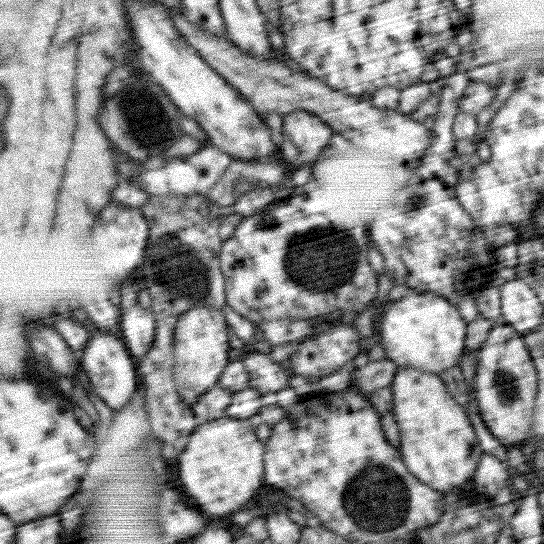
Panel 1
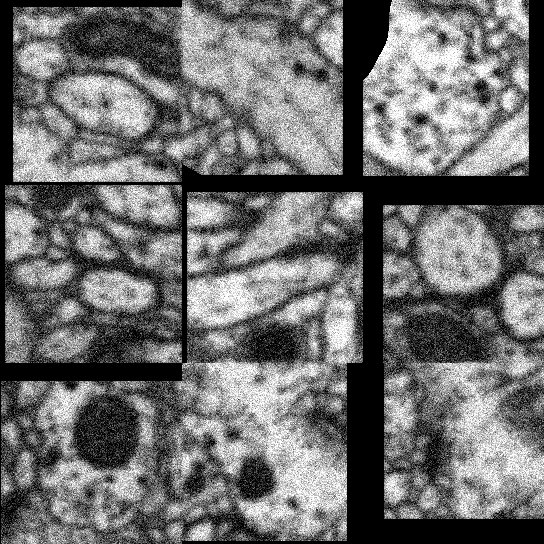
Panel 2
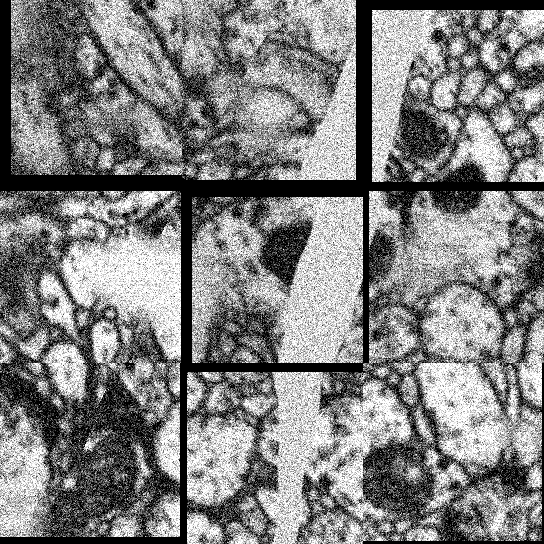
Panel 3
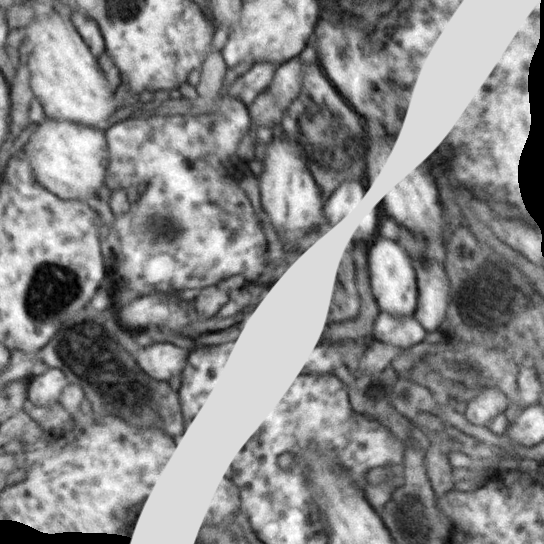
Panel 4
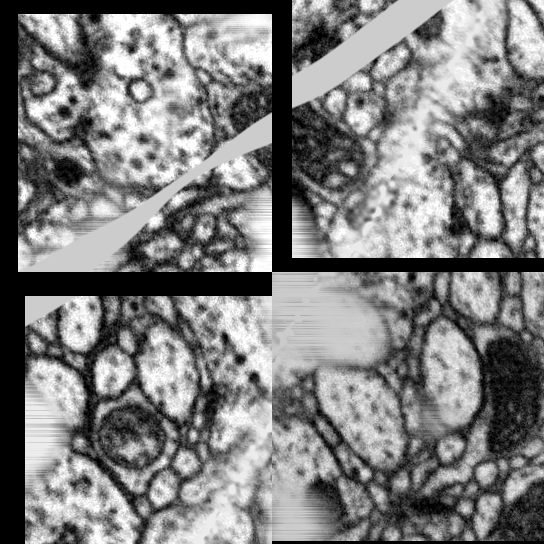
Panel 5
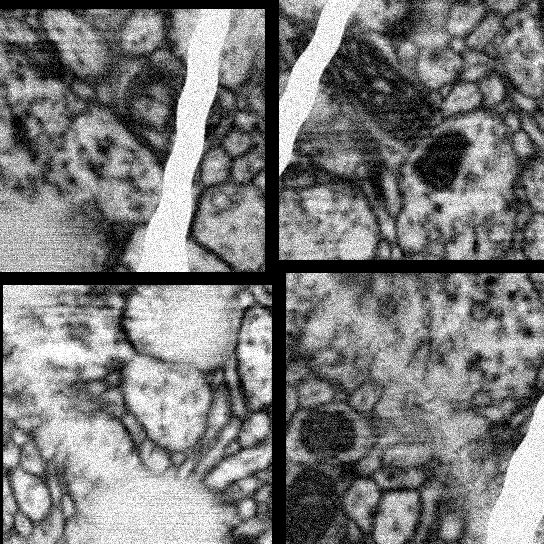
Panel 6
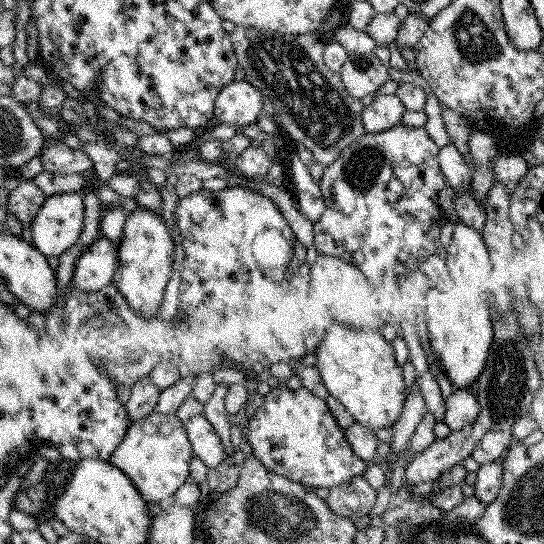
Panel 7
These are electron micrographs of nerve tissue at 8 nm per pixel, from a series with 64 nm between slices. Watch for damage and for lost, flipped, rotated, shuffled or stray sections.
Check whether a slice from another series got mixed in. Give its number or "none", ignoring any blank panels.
none

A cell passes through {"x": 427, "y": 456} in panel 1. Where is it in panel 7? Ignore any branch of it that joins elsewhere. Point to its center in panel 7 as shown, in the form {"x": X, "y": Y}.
{"x": 359, "y": 368}

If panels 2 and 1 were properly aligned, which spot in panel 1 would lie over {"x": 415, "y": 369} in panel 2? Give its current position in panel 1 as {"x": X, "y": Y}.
{"x": 377, "y": 350}

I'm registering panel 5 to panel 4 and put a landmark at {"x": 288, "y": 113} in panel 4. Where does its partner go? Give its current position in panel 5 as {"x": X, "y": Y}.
{"x": 169, "y": 456}

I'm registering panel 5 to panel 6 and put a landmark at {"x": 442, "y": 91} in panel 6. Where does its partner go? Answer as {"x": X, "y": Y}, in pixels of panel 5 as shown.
{"x": 369, "y": 137}

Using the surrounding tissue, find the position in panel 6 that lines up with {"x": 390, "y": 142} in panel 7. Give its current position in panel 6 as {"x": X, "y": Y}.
{"x": 463, "y": 131}

